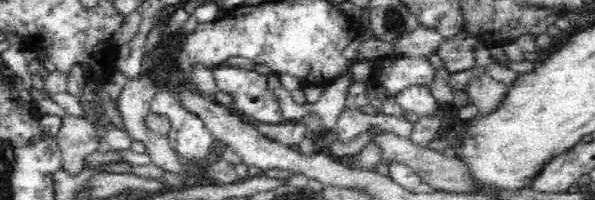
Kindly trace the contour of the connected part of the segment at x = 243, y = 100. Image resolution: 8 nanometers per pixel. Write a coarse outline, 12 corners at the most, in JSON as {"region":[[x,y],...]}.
{"region":[[238,65],[216,71],[250,123],[284,123],[268,75]]}

